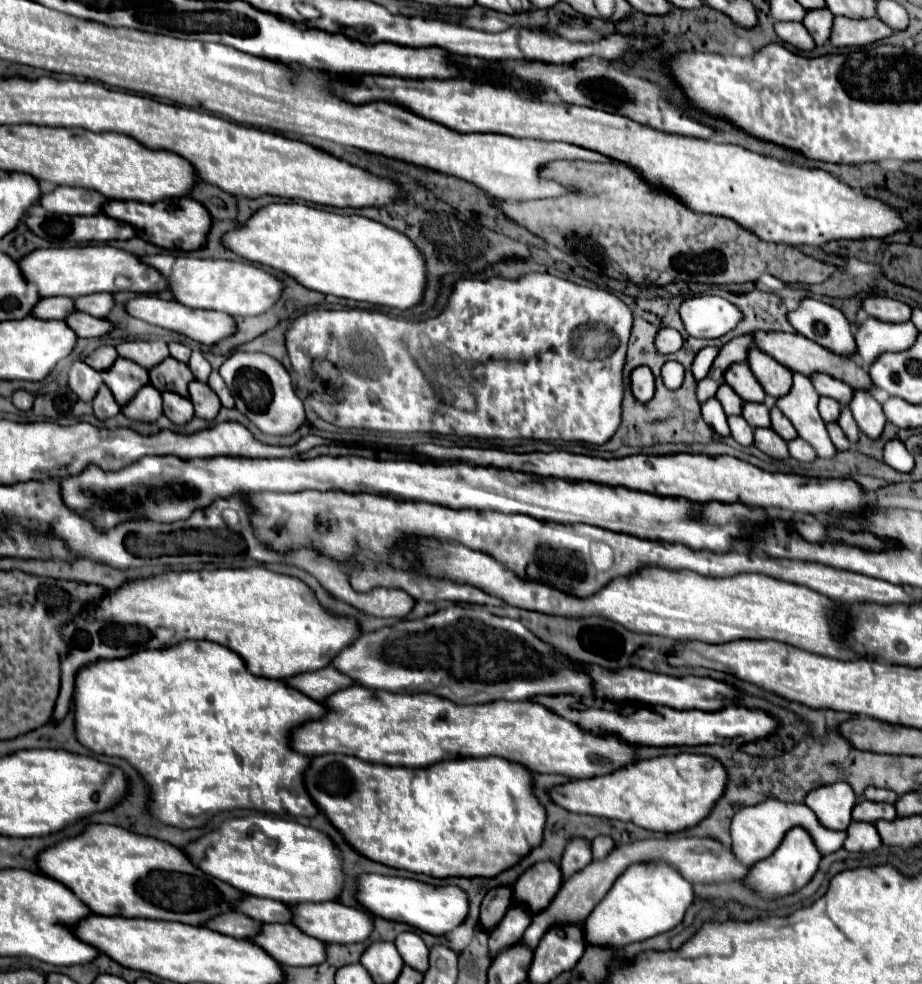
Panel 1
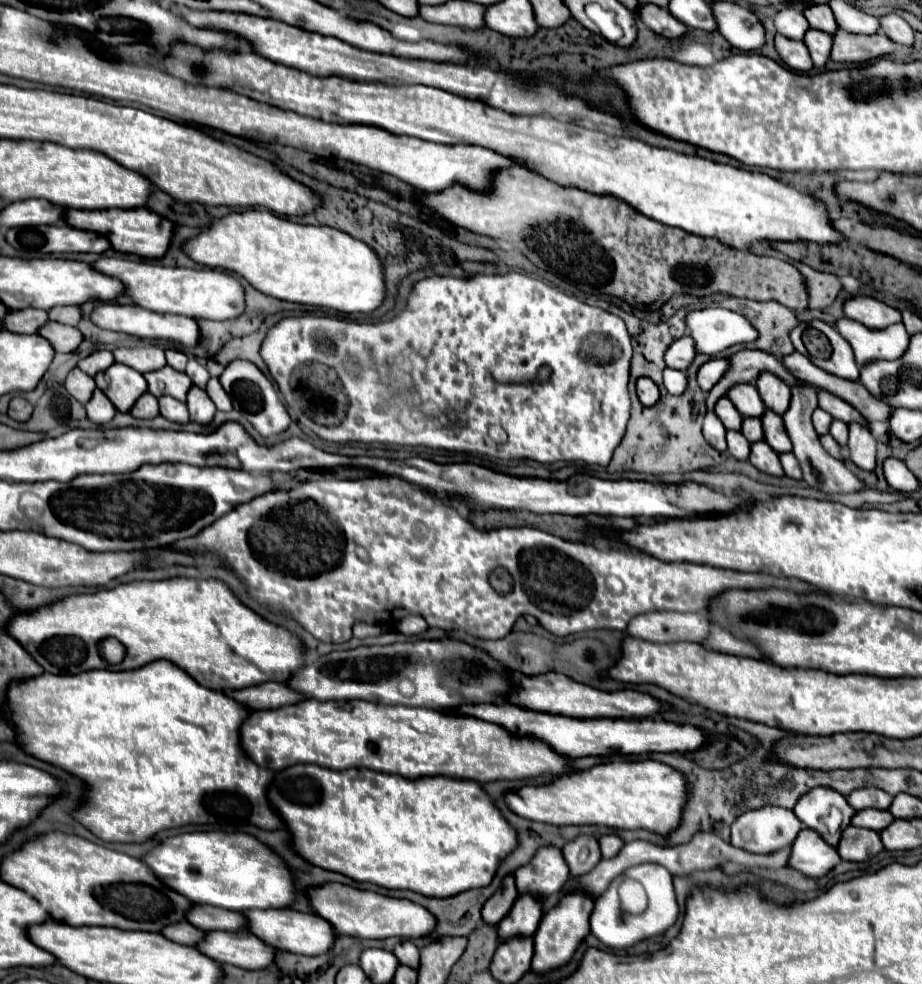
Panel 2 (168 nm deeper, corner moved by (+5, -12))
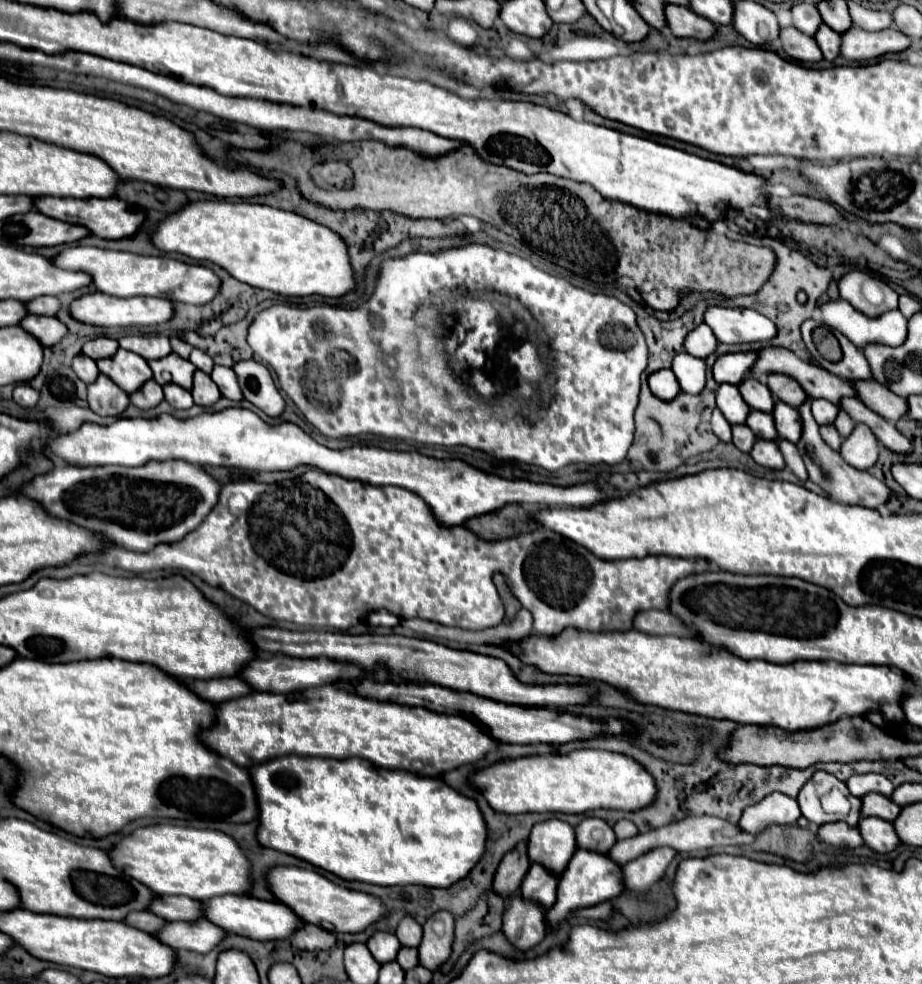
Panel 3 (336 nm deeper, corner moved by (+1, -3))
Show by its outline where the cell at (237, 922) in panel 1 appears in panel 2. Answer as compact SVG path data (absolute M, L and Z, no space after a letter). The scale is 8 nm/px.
M183 922L183 924L173 924L173 928L163 928L163 932L159 932L179 944L187 944L187 946L195 946L201 938L203 938L203 932L195 926L191 926L189 922Z

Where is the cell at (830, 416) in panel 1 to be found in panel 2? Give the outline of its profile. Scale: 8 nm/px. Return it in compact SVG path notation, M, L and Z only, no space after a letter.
M817 408L817 410L813 412L813 426L815 426L817 434L827 434L827 432L829 432L831 422L833 422L833 418L831 418L825 410Z

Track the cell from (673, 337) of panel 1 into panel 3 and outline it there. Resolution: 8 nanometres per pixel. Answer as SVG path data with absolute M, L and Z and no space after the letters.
M701 323L699 327L695 327L693 331L687 333L685 343L683 343L683 349L689 355L695 355L699 359L705 359L707 355L711 355L715 351L715 345L717 345L717 339L715 339L713 331L705 323Z

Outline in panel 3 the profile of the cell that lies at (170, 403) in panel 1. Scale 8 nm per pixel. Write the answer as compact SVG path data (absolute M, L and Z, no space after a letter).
M169 383L163 387L163 393L165 393L165 401L175 407L175 409L189 409L193 407L193 397L189 391L185 391L183 387L175 385L175 383Z

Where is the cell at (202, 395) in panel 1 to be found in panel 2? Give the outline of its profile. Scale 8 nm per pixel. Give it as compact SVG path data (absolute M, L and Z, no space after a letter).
M195 386L187 394L187 408L189 408L191 420L199 422L199 424L209 424L217 412L217 408L215 408L213 400L207 396L207 392L201 388L195 388Z

